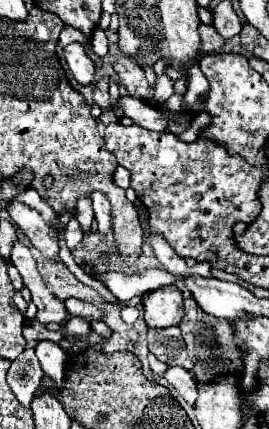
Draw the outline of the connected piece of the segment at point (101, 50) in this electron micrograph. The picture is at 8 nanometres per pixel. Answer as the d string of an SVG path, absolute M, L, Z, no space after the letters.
M96 28L96 30L94 30L94 40L92 40L92 44L94 44L94 52L96 52L98 56L104 56L104 54L108 52L108 40L106 40L106 34L104 34L102 28Z

